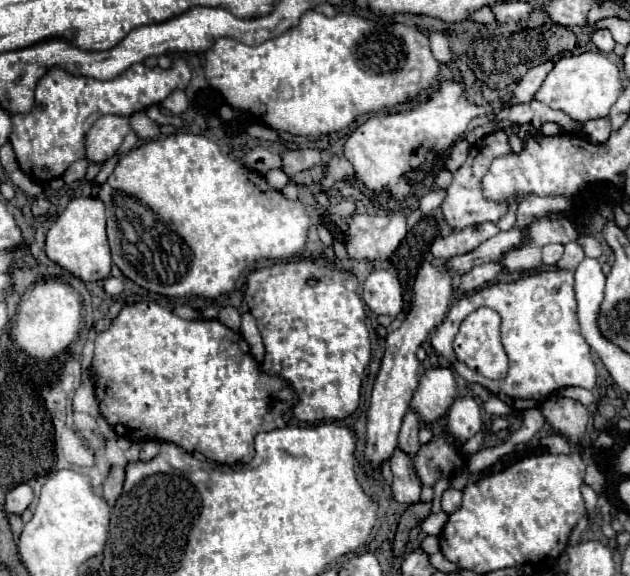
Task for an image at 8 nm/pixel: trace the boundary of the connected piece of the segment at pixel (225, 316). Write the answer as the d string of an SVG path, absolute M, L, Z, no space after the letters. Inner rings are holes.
M224 308L224 310L220 310L220 314L218 314L218 320L224 324L224 326L228 326L228 328L232 328L232 330L240 330L240 314L234 310L234 308Z

